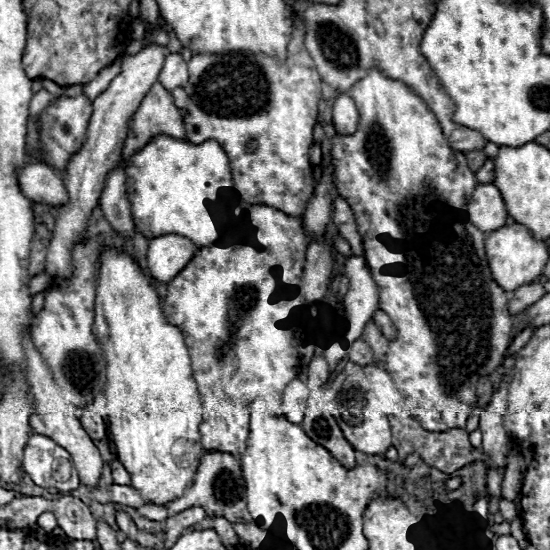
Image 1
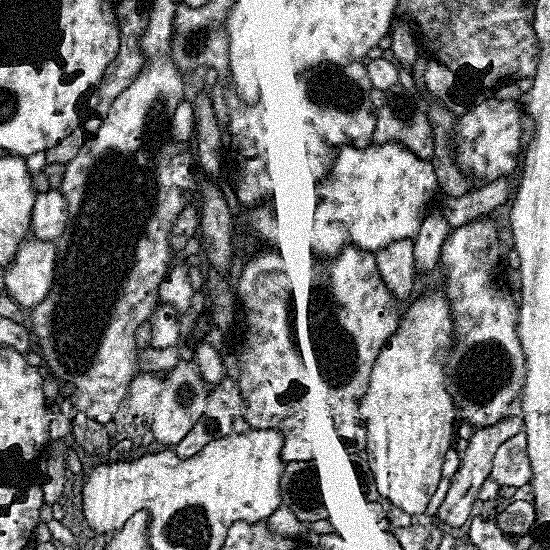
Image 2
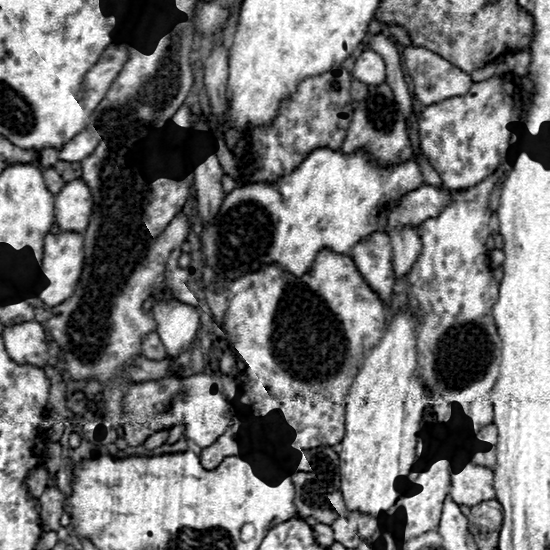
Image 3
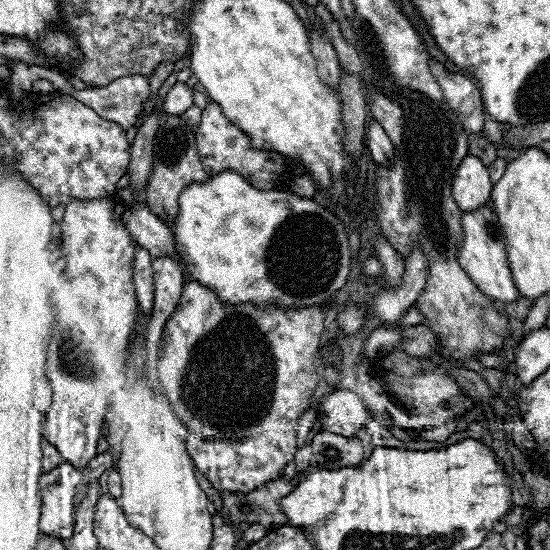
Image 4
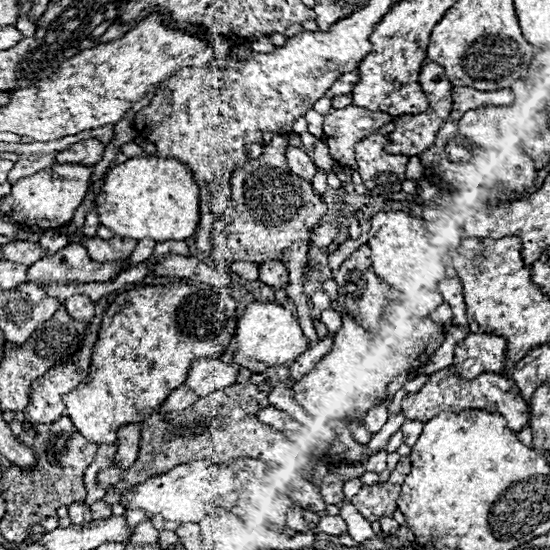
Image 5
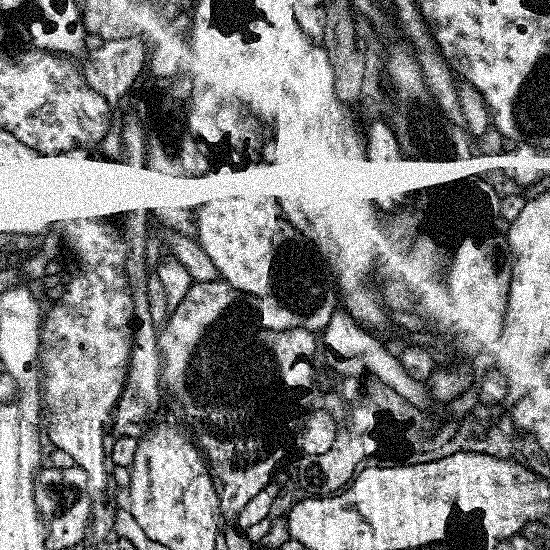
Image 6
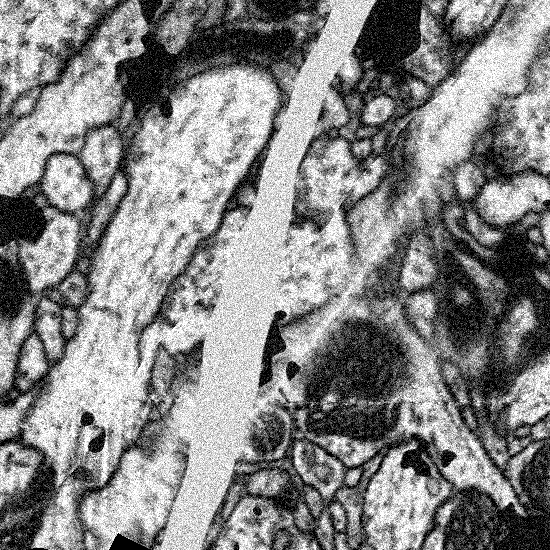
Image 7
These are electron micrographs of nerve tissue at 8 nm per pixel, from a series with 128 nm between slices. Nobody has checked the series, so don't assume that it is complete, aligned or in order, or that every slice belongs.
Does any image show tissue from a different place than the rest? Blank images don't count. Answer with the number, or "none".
5

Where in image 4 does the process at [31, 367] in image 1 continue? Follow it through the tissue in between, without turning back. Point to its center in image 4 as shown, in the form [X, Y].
[114, 535]

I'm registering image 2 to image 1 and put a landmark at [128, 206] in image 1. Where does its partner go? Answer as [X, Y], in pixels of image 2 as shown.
[435, 207]

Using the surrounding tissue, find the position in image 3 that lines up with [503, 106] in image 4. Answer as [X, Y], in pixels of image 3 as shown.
[53, 126]

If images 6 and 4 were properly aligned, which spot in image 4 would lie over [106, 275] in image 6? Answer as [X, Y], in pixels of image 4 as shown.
[106, 269]

